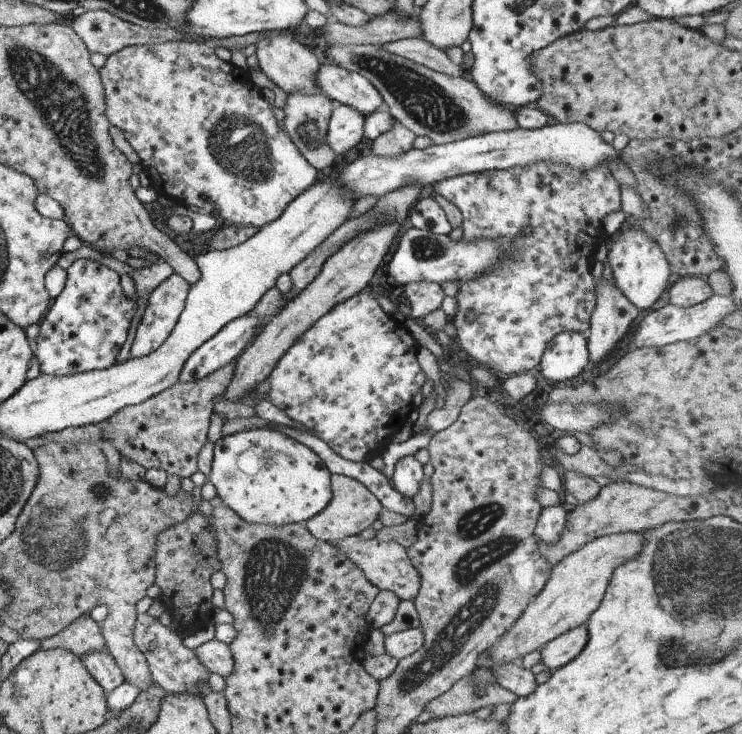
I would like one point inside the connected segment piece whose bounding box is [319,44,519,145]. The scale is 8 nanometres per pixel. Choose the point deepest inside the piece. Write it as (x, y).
(446, 109)

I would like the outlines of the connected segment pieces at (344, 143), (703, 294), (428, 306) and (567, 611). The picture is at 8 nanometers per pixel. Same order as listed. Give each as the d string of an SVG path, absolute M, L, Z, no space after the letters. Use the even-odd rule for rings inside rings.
M337 104L328 129L328 146L336 153L348 152L364 138L366 115L356 108Z
M683 277L668 290L671 304L682 308L696 306L712 295L712 287L703 277Z
M408 282L403 286L414 317L422 319L441 308L445 295L442 286L437 282Z
M644 531L602 536L563 558L560 564L551 568L548 582L538 596L529 602L524 614L508 632L504 633L504 638L499 644L488 649L492 662L494 664L498 662L500 664L520 663L526 654L534 650L540 651L551 640L564 634L566 630L585 624L584 622L589 619L592 612L598 610L608 584L612 580L614 570L626 564L628 560L634 560L640 554L644 536L646 536Z

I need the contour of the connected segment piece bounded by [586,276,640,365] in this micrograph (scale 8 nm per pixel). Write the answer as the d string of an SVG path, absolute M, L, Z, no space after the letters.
M603 276L600 280L595 281L594 292L596 293L596 306L592 310L586 336L590 362L598 365L610 356L610 352L618 346L618 342L628 334L632 322L638 318L640 312L622 294L622 290L616 286L616 282L609 282Z

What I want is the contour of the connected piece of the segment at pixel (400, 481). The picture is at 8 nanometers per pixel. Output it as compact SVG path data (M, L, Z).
M408 455L401 458L395 466L391 481L396 492L400 492L406 498L414 498L420 492L422 480L424 480L423 465L414 457Z

